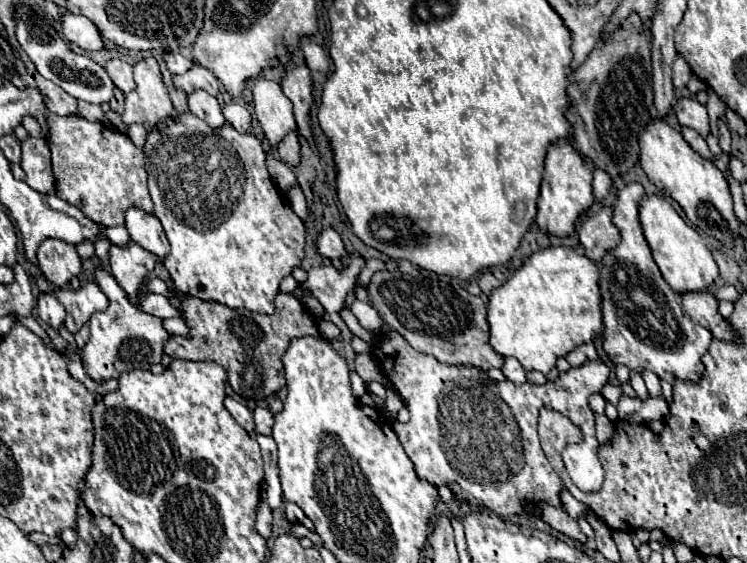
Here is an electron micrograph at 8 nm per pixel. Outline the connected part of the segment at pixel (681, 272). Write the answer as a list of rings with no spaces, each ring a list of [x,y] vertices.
[[[659,195],[645,197],[639,205],[639,219],[641,219],[641,225],[643,225],[645,239],[651,247],[653,259],[655,259],[657,267],[661,269],[663,279],[671,285],[671,289],[675,293],[683,295],[683,293],[703,291],[719,279],[717,263],[715,263],[711,251],[707,249],[705,241],[699,237],[699,233],[695,229],[691,229],[677,215],[677,211],[673,209],[673,205],[667,199],[663,199]]]

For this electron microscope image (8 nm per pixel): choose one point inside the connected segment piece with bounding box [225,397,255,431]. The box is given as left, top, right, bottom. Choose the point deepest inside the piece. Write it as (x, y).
(241, 414)

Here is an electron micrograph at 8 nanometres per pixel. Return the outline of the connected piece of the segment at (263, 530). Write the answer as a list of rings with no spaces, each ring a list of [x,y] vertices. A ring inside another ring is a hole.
[[[261,499],[259,507],[257,507],[257,531],[259,531],[265,539],[271,537],[271,521],[273,521],[271,509],[269,509],[269,505]]]

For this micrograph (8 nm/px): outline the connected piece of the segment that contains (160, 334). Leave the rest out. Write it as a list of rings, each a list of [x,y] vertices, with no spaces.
[[[99,267],[95,277],[109,299],[109,307],[101,313],[93,313],[89,319],[91,337],[87,345],[81,349],[81,355],[85,359],[85,371],[89,373],[89,377],[111,379],[123,371],[149,369],[153,363],[161,363],[163,345],[171,337],[171,333],[163,327],[163,319],[149,315],[141,311],[135,303],[131,303],[109,271],[103,271]]]

